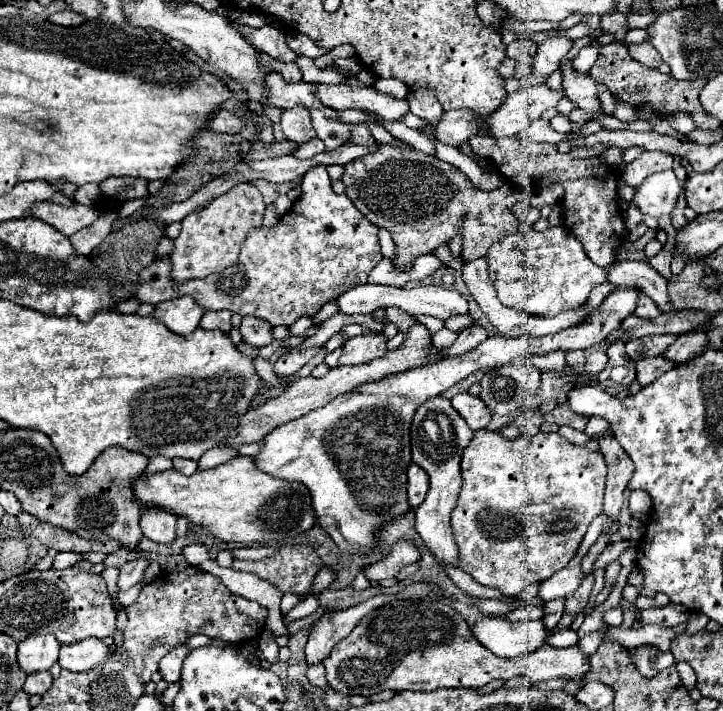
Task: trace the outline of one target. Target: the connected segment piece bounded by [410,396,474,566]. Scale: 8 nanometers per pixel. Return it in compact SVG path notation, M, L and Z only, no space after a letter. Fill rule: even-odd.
M444 396L428 398L426 404L414 414L412 420L412 460L426 470L430 476L430 492L422 506L414 510L416 514L416 532L424 540L430 554L436 558L440 566L458 566L458 546L454 542L452 526L450 526L450 512L456 506L456 498L462 486L460 476L460 456L468 442L472 440L472 430L460 418L460 414L452 408L450 400Z

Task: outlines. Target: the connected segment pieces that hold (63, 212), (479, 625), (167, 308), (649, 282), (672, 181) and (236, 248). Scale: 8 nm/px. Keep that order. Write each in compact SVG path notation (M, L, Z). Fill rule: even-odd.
M36 202L30 212L36 218L54 226L64 236L72 236L78 230L90 226L102 214L94 206L82 206L82 204L76 204L76 202L68 208L62 206L62 204L52 204L52 202Z
M482 616L472 628L474 638L502 658L516 658L546 644L548 630L542 620L510 622L500 616Z
M180 296L174 300L160 302L156 306L154 316L160 322L164 322L172 332L176 332L180 336L188 336L198 328L204 312L206 310L202 306L198 306L198 302L194 302L194 298Z
M614 262L610 266L610 284L638 286L646 296L658 302L662 312L680 312L678 308L670 306L666 280L648 262Z
M672 170L650 174L646 182L636 190L632 202L640 208L642 214L660 218L664 214L672 214L676 200L680 194L680 182Z
M238 184L228 194L222 194L200 212L188 214L182 220L182 230L174 240L174 252L170 256L172 280L176 284L182 284L194 278L206 278L208 274L222 272L224 268L236 264L246 234L252 228L262 226L264 210L264 198L256 188L250 184Z

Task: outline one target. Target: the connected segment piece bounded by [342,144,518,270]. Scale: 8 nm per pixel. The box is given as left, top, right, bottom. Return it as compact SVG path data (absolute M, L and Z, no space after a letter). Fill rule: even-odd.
M382 144L378 152L368 154L360 160L352 160L344 166L342 182L346 186L346 196L352 198L354 206L376 226L382 226L390 230L394 244L396 244L396 258L394 264L402 270L404 264L414 262L420 254L430 254L436 246L448 244L452 236L462 228L464 244L462 244L462 256L466 260L476 260L488 252L488 248L502 240L504 236L510 236L518 230L516 218L510 212L510 206L518 202L518 194L506 184L502 188L496 188L494 192L482 192L472 186L472 182L466 178L462 170L456 166L442 162L434 156L420 154L418 150L410 148L396 148L392 144Z

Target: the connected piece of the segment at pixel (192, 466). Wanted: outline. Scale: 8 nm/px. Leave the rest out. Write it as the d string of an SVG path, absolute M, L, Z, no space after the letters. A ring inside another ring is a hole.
M174 458L174 468L185 476L191 476L198 468L196 460L188 460L188 458Z

